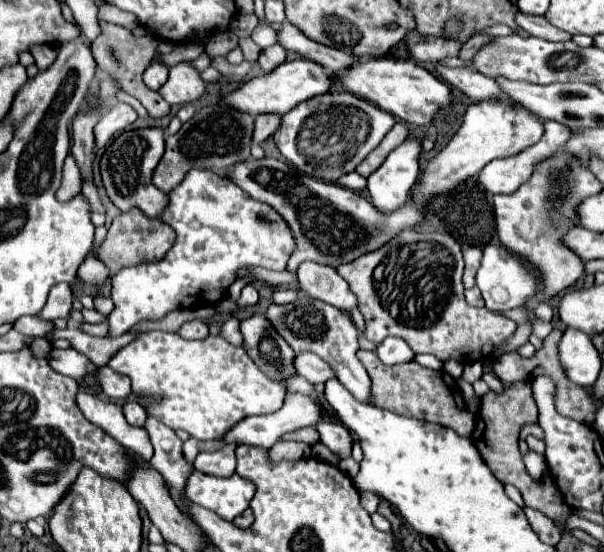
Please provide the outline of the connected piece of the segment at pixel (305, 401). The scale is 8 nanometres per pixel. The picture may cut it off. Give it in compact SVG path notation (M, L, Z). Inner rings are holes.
M287 392L283 406L277 412L271 414L261 414L261 416L249 416L247 420L241 420L237 424L237 428L233 428L223 440L225 442L237 442L237 444L251 444L251 446L261 446L261 448L271 448L275 442L279 442L279 438L287 432L293 432L297 428L303 426L315 426L323 420L323 408L321 404L305 394L297 394L297 392Z

